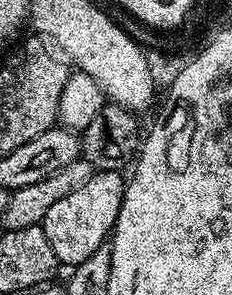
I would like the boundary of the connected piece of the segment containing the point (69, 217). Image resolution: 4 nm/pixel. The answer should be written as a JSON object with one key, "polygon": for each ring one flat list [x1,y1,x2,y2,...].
{"polygon":[[101,170,93,173,92,178,82,188,76,188,70,196,64,196,50,208,50,212,46,212,42,225,46,232,46,240,50,240,50,248,54,248,57,263,64,265,65,262,65,267,68,268,76,266,82,260,86,260,86,256,94,256,94,252,98,252,98,248,109,241,112,229,116,227,118,212,124,203,125,185,126,178,121,171]]}

